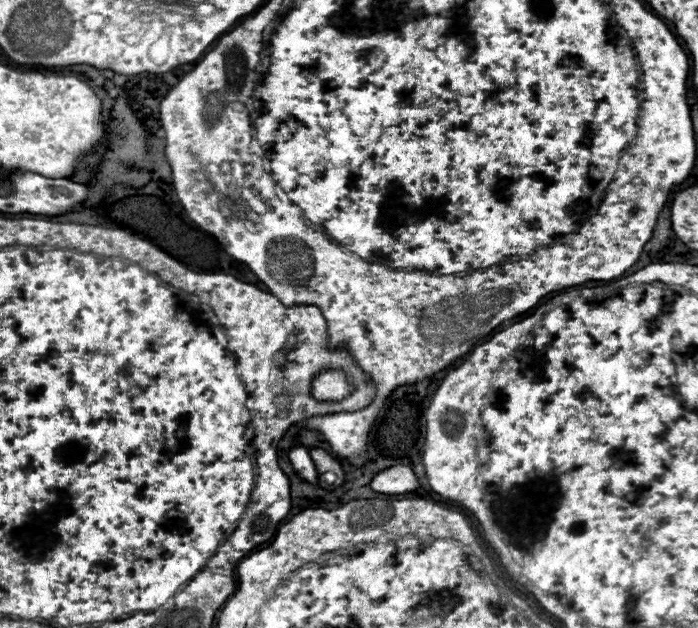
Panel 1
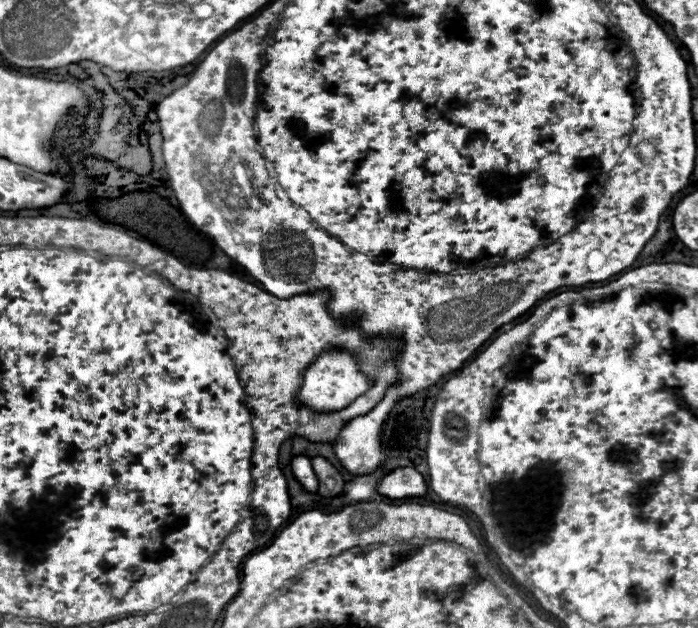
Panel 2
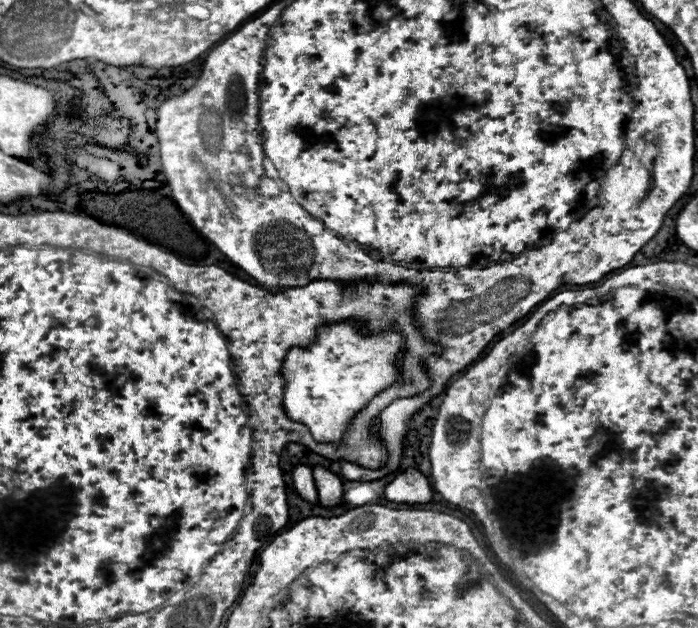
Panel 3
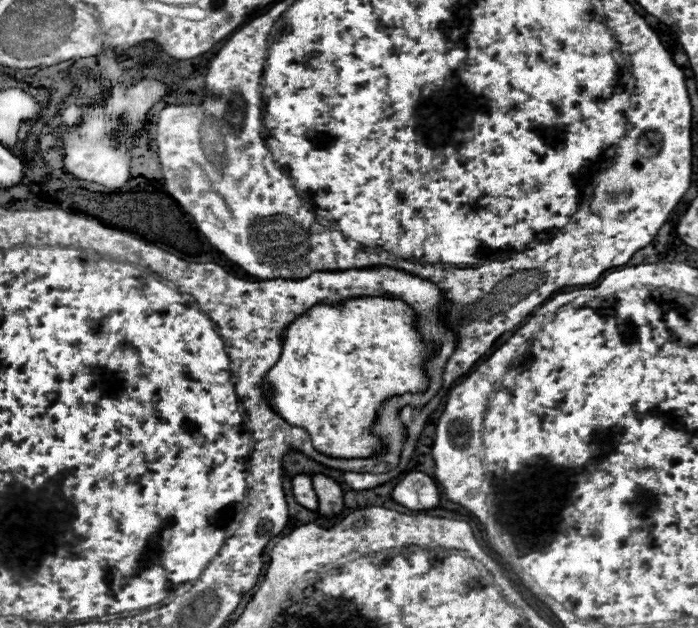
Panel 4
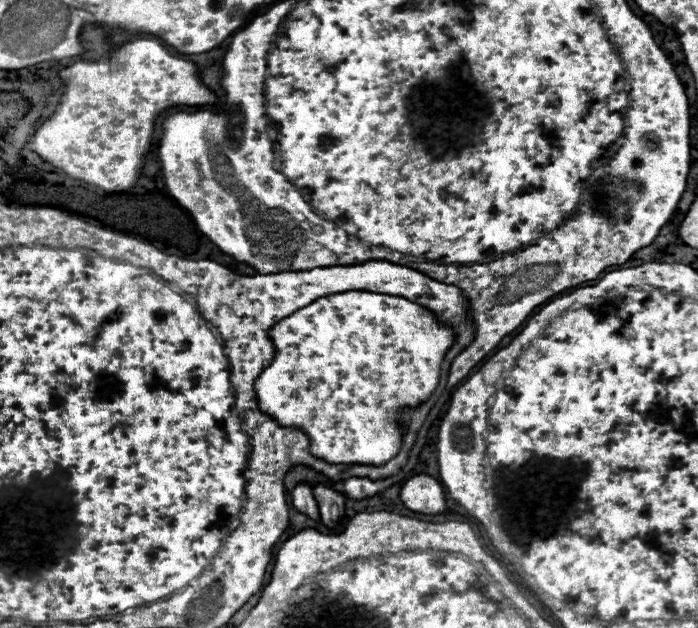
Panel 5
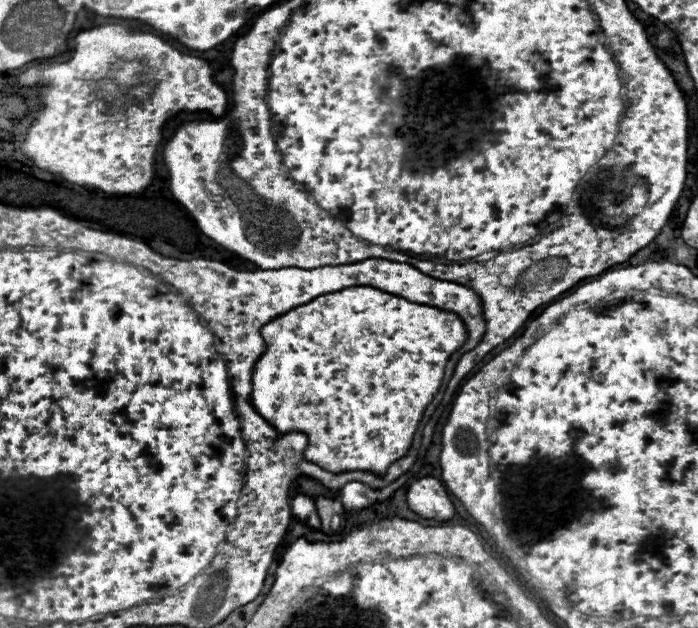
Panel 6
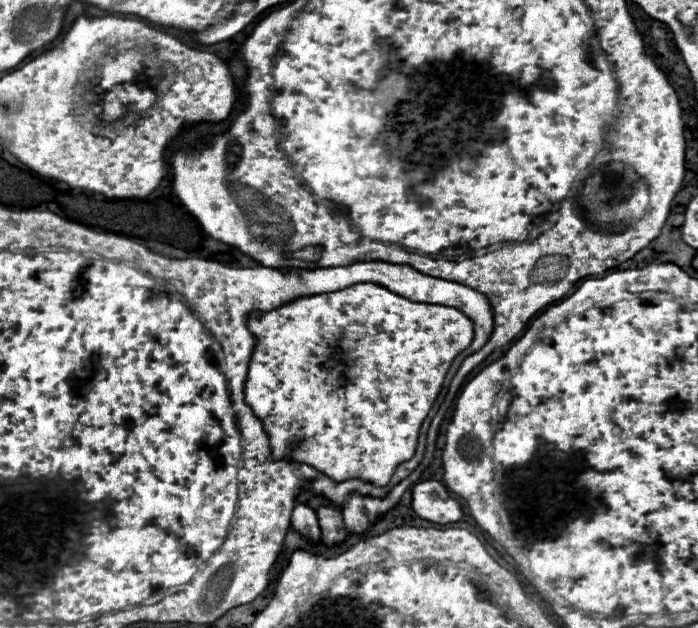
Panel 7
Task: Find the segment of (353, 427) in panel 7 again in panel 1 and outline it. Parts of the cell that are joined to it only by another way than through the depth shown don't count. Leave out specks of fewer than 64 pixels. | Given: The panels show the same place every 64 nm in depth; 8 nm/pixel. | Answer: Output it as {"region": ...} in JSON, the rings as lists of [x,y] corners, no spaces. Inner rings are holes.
{"region":[[[324,368],[320,370],[310,384],[310,394],[314,400],[324,402],[324,400],[334,400],[340,402],[352,392],[352,384],[348,382],[348,376],[338,370],[338,368]]]}

